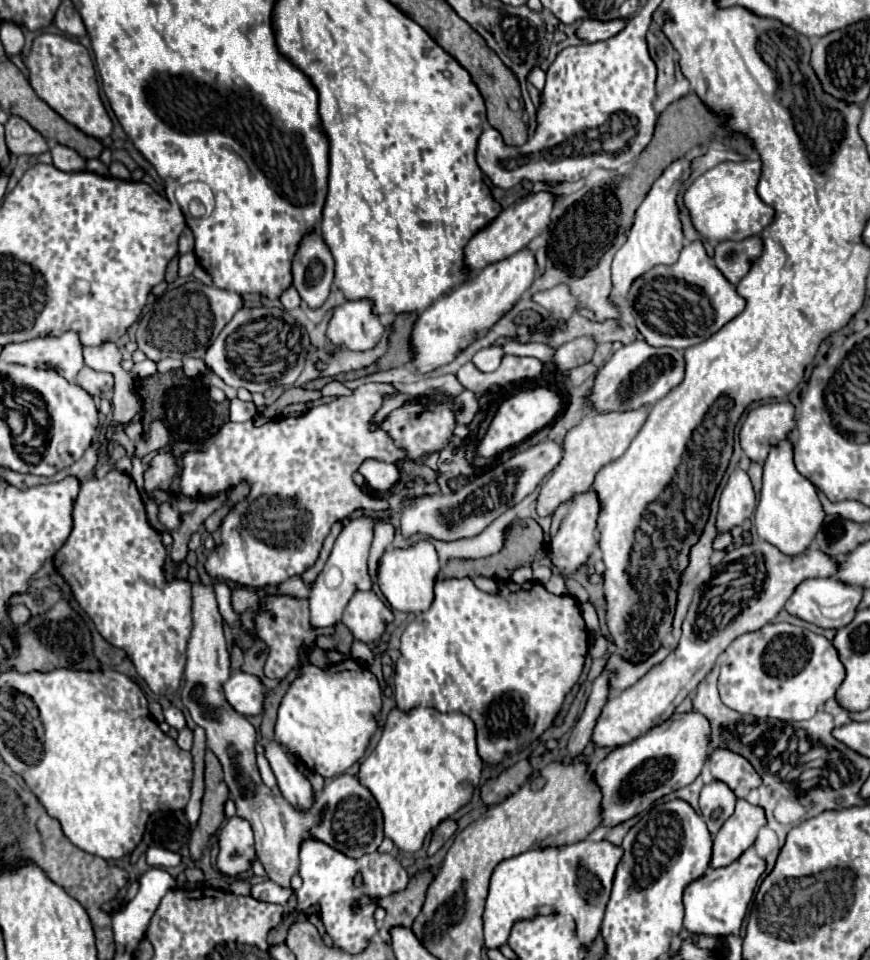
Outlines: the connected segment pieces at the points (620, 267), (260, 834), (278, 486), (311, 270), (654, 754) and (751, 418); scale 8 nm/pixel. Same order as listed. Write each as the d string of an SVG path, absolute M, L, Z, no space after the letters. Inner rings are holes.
M681 158L677 162L673 162L653 184L653 188L649 190L647 198L643 200L643 204L637 210L633 228L629 232L627 242L619 248L619 252L613 258L613 276L611 276L611 294L609 294L609 302L613 306L623 306L625 296L631 288L631 284L643 276L645 272L649 272L653 266L657 264L675 264L675 260L679 258L681 248L685 246L685 238L683 238L683 230L681 230L681 222L679 222L679 210L677 210L677 188L683 180L687 180L691 174L689 168L689 158Z
M193 584L193 628L187 644L185 684L181 700L191 712L195 724L207 732L207 748L219 758L225 782L231 798L237 804L237 814L251 822L255 832L255 850L259 862L265 866L267 876L283 886L291 888L291 876L299 872L299 846L307 836L315 836L335 850L361 858L363 854L375 852L383 840L383 816L373 794L359 784L355 776L341 774L333 778L321 794L315 796L315 806L307 812L295 810L283 796L273 796L259 776L255 762L255 740L257 732L253 724L235 712L225 700L223 682L229 678L229 650L223 636L223 618L217 608L213 588L207 584Z
M379 382L363 384L351 396L339 396L329 404L309 408L301 416L285 416L279 420L265 422L263 426L253 426L253 420L241 424L227 422L221 426L221 430L213 440L207 440L199 450L185 452L181 458L181 472L179 472L179 488L183 496L195 498L195 494L201 494L203 476L231 476L231 472L245 472L241 480L251 486L247 498L241 500L237 508L231 508L229 514L225 516L221 544L215 546L215 550L207 556L205 562L207 574L213 580L235 582L239 586L253 586L253 588L281 584L293 576L301 576L307 568L315 564L323 540L335 522L353 516L357 510L389 518L391 508L387 500L377 500L369 496L357 484L353 484L351 476L353 472L357 472L363 460L373 458L373 460L397 462L399 458L405 456L405 452L399 450L385 432L381 430L369 432L371 416L381 408L383 398L393 394L397 394L397 390L391 384L379 384ZM271 546L289 548L291 552L271 552Z
M319 232L303 238L293 260L293 286L309 308L319 308L333 282L333 256Z
M697 712L673 714L631 744L611 750L593 770L595 782L603 792L601 824L617 826L643 812L655 800L691 784L707 762L709 732L709 720Z
M791 402L763 404L747 414L739 432L739 442L753 462L763 464L769 450L785 440L795 428L795 406Z

